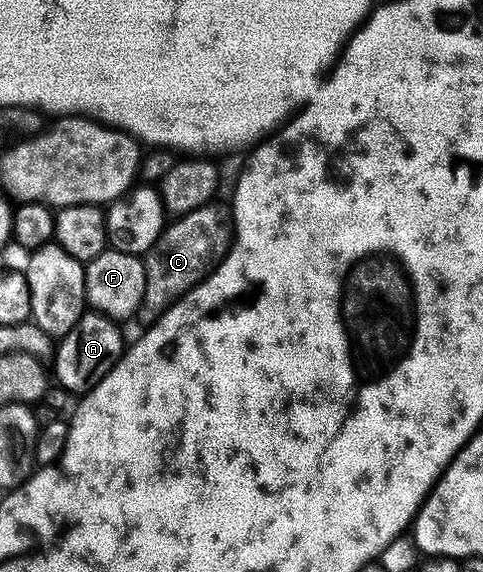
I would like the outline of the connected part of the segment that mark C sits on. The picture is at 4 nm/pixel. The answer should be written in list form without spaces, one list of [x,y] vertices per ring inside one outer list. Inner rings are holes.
[[[211,202],[192,210],[190,213],[179,215],[173,222],[167,223],[162,236],[146,252],[144,263],[146,265],[146,285],[144,286],[144,298],[136,313],[136,320],[142,326],[149,326],[166,313],[181,296],[186,296],[201,280],[214,271],[229,252],[231,244],[234,243],[234,225],[232,223],[232,212],[229,207],[221,208],[218,202]]]

